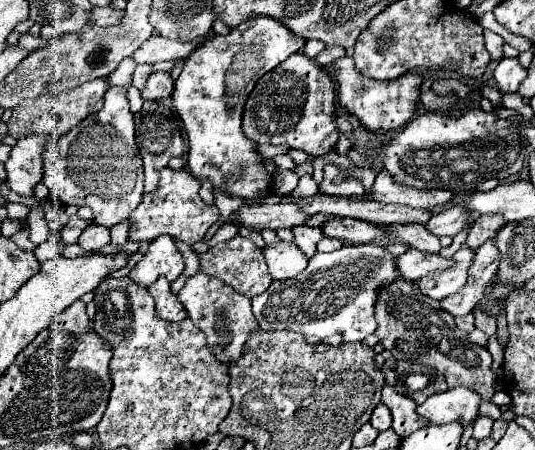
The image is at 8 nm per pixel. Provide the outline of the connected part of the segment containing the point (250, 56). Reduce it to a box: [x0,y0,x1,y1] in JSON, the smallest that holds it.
[171,16,305,204]

